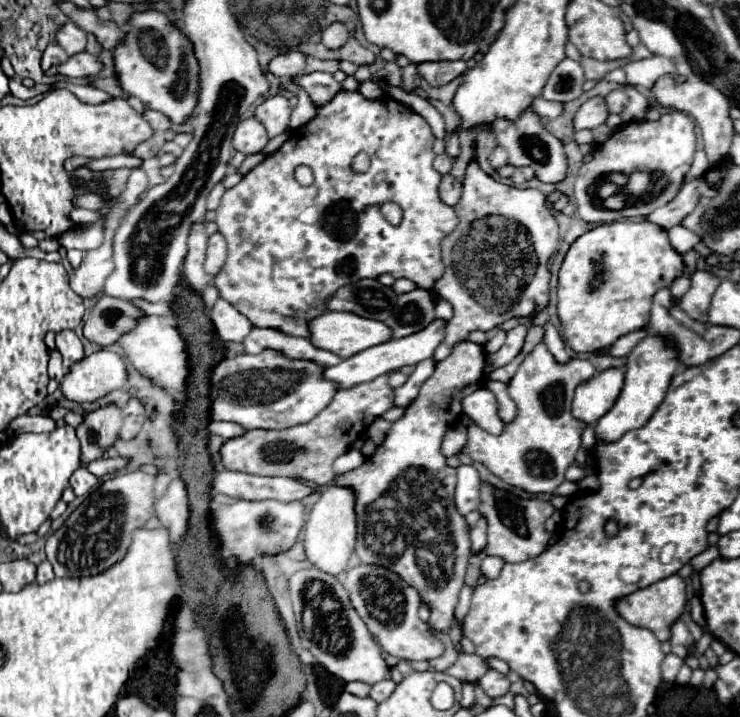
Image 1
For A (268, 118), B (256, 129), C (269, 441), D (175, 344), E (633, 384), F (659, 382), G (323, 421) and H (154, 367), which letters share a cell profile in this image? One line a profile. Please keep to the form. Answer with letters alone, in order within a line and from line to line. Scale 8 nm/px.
A
B
C G
D H
E F

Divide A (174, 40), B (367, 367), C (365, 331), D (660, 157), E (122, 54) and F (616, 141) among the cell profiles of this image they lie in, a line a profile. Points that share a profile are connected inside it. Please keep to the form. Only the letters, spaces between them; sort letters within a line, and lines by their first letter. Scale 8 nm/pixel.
A E
B
C
D F

